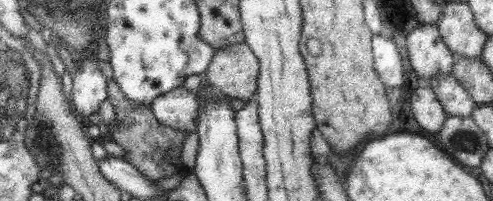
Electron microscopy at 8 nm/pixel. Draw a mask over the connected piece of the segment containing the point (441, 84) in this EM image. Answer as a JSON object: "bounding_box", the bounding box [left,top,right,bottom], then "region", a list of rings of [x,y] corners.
{"bounding_box":[430,74,477,118],"region":[[[439,74],[431,78],[430,88],[450,117],[468,118],[472,116],[473,110],[477,108],[477,102],[474,102],[469,92],[452,74]]]}

